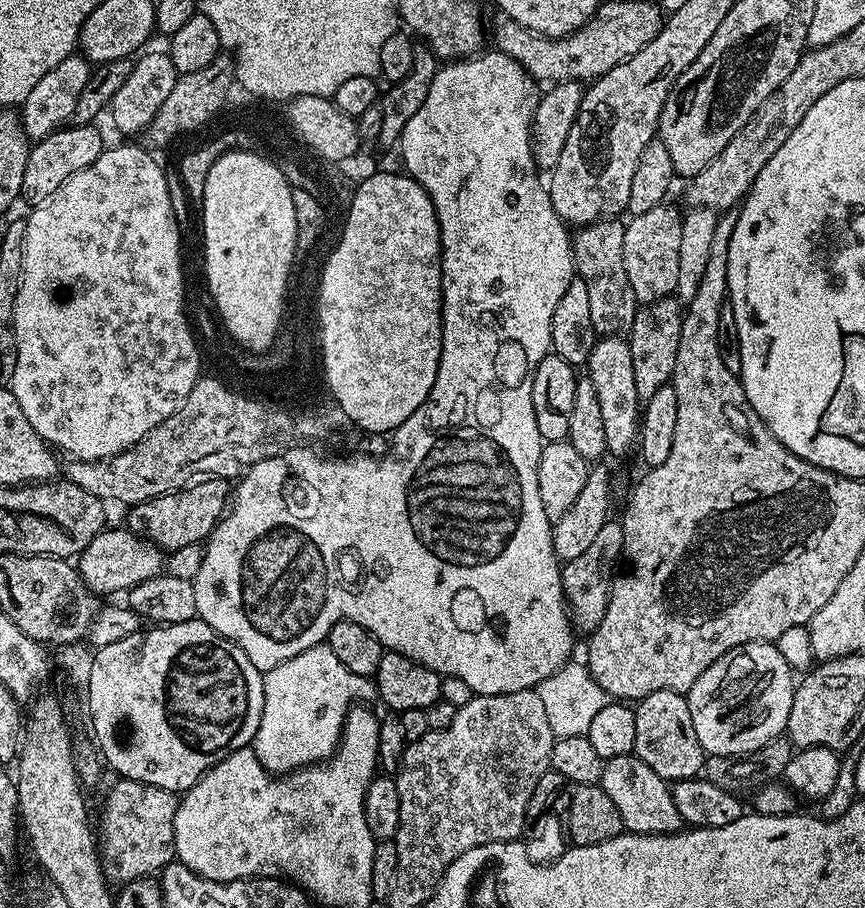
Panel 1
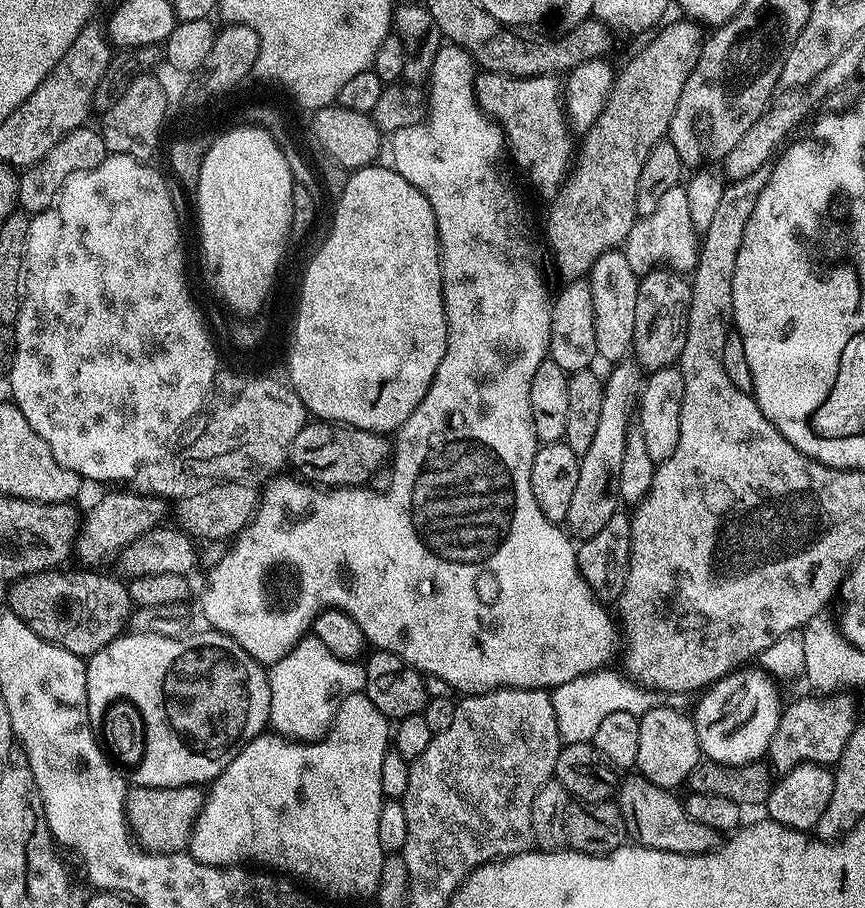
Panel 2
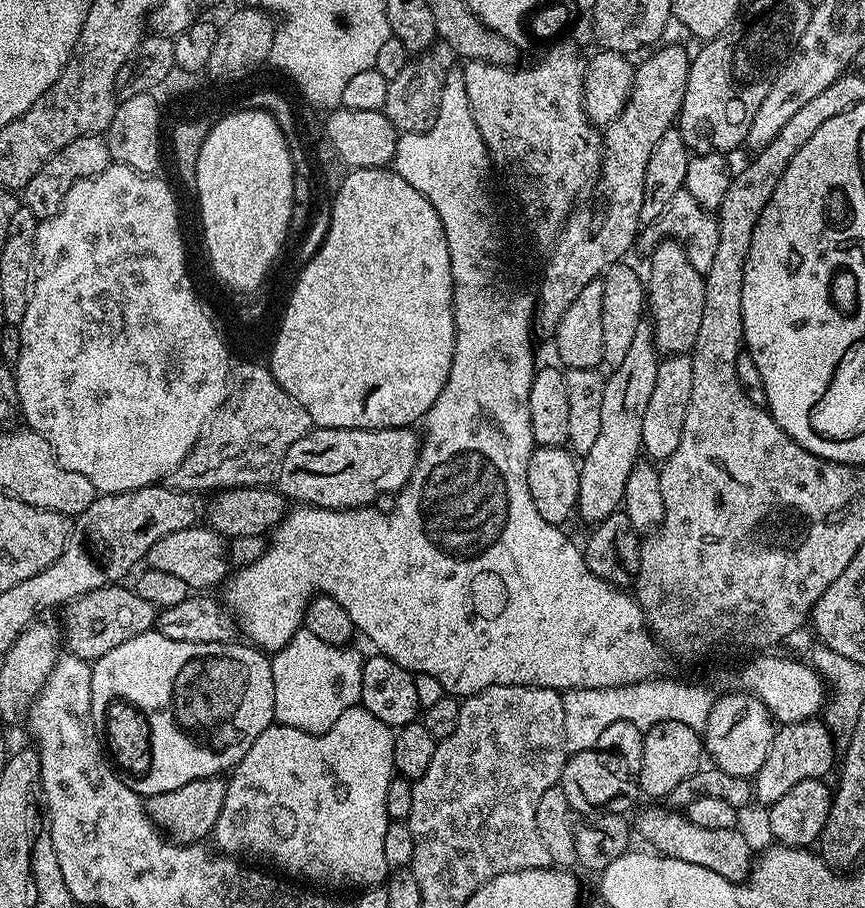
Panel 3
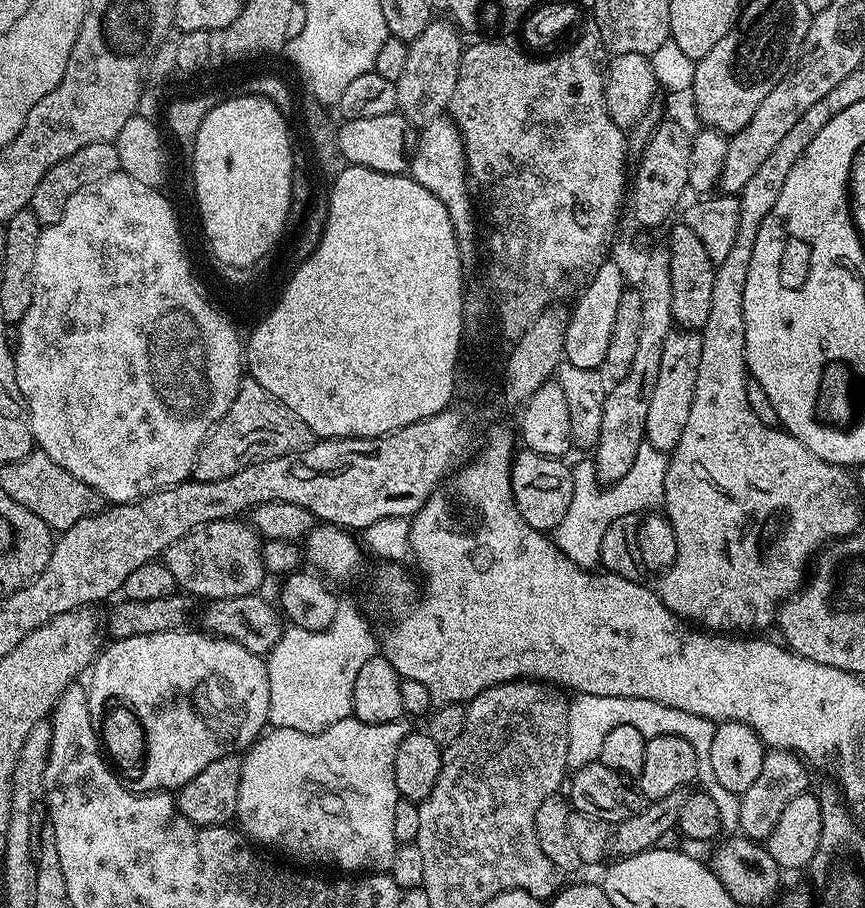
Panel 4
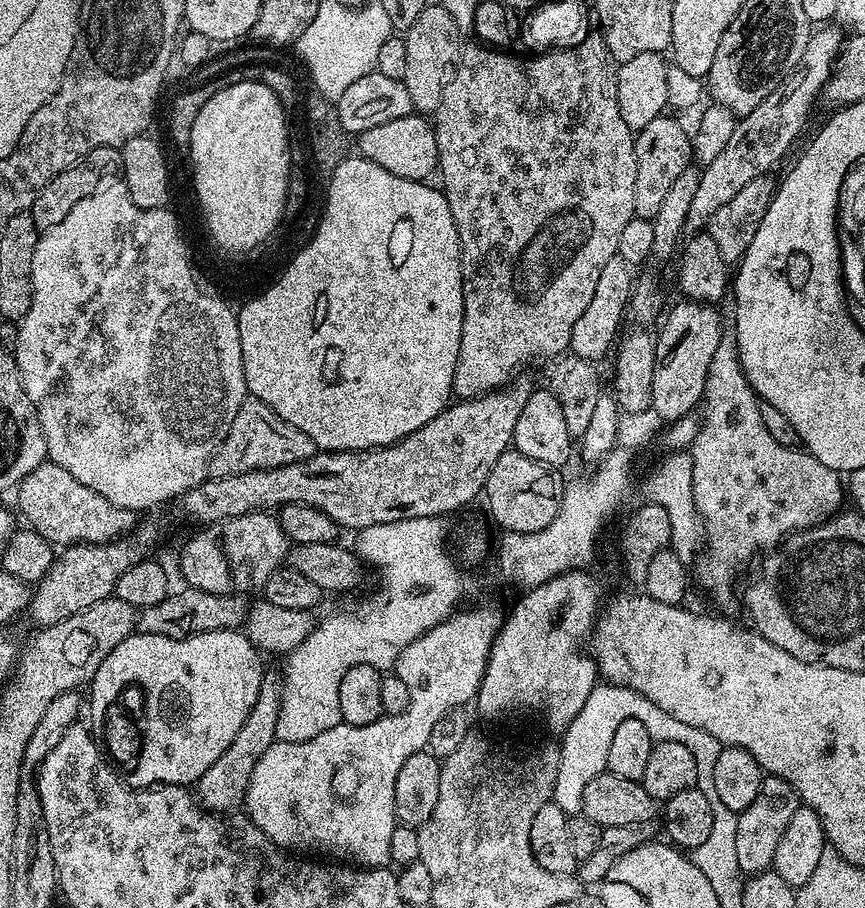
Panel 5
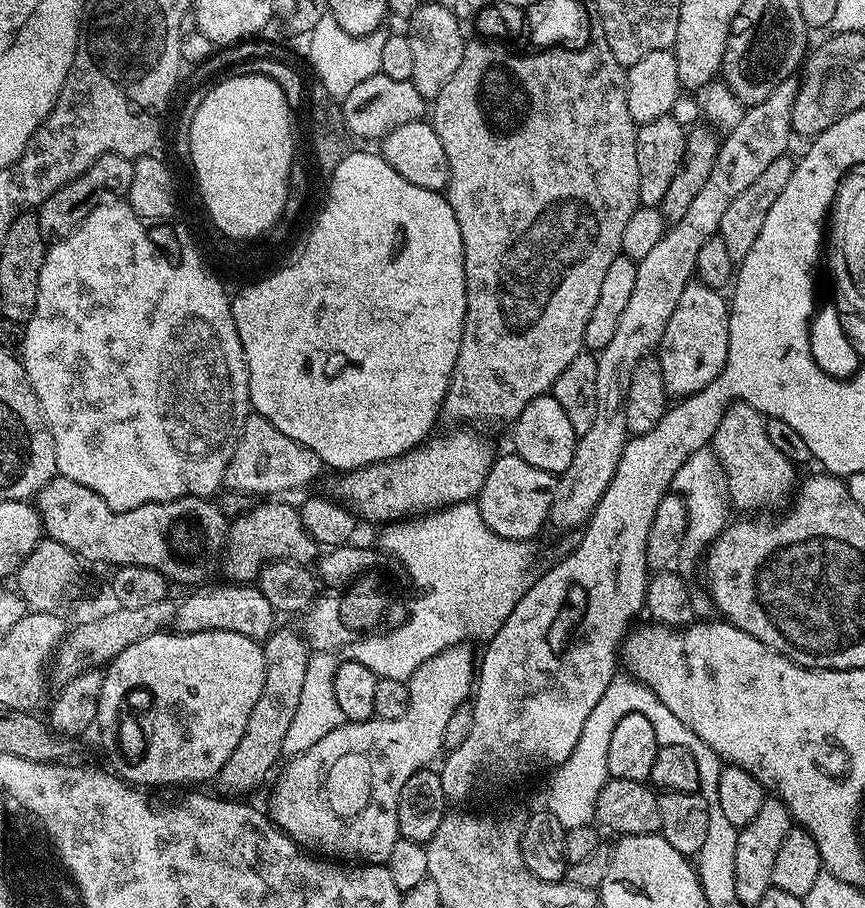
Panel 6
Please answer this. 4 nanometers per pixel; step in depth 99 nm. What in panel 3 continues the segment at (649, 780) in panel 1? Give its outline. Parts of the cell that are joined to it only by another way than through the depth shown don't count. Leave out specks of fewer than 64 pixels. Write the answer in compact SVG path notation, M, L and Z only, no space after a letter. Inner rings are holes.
M667 806L648 808L634 820L634 828L640 831L647 847L653 853L678 858L682 862L694 862L694 866L706 866L706 870L714 870L714 874L722 874L722 878L744 882L749 879L754 863L754 851L748 845L746 837L740 833L739 827L726 830L710 830L703 826L694 826L687 815Z

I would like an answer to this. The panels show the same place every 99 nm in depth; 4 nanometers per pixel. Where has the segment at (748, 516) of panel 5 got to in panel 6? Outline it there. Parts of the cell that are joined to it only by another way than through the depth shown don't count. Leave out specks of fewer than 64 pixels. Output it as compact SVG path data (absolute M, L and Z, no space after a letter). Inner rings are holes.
M732 402L724 409L724 417L718 422L718 430L712 435L711 451L716 453L718 467L722 473L723 483L726 485L726 496L733 509L741 508L744 514L760 514L763 508L776 508L788 495L793 495L797 487L797 465L792 464L786 454L781 454L766 434L766 420L754 406Z

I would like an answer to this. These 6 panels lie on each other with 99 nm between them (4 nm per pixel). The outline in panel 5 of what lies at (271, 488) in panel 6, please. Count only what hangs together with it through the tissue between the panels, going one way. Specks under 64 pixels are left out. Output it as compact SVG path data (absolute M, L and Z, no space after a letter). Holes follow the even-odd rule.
M245 398L226 438L216 447L212 459L208 462L208 475L233 476L234 474L246 474L263 468L277 468L293 464L299 460L308 460L315 456L318 449L313 444L310 434L302 434L298 426L290 426L266 402Z

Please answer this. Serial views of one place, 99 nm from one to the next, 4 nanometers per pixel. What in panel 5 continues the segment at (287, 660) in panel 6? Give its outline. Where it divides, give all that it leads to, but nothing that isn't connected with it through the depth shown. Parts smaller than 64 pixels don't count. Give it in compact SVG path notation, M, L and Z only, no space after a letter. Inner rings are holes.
M265 671L258 698L242 730L238 730L238 738L230 742L226 754L222 754L222 758L218 758L218 762L214 762L214 766L210 766L210 770L206 770L206 774L202 774L202 778L194 785L194 795L201 808L212 814L232 814L243 805L244 795L250 786L250 776L258 766L258 760L262 758L262 754L266 754L269 746L277 741L278 714L283 693L283 675L279 671Z

